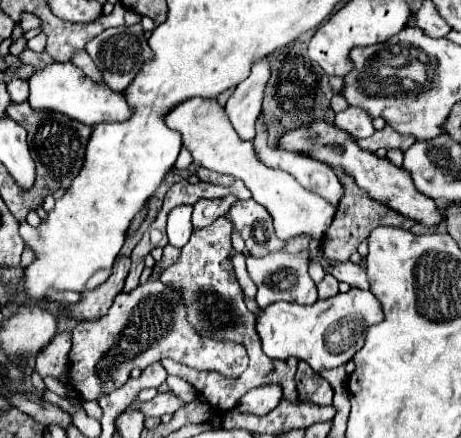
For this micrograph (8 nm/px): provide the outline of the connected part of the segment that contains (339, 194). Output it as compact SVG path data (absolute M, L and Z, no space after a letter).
M257 120L257 136L255 136L255 148L259 158L271 166L281 168L297 178L301 186L311 190L313 194L327 198L327 202L333 202L337 206L343 198L343 182L337 178L337 174L323 162L305 158L293 152L283 152L277 148L267 146L267 132L263 128L263 122Z

